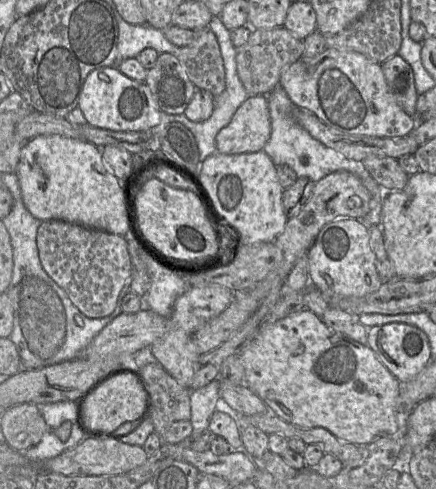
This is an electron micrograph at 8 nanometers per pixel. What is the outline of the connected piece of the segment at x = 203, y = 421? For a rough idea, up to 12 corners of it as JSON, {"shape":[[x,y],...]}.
{"shape":[[218,379],[190,391],[192,437],[221,403]]}

